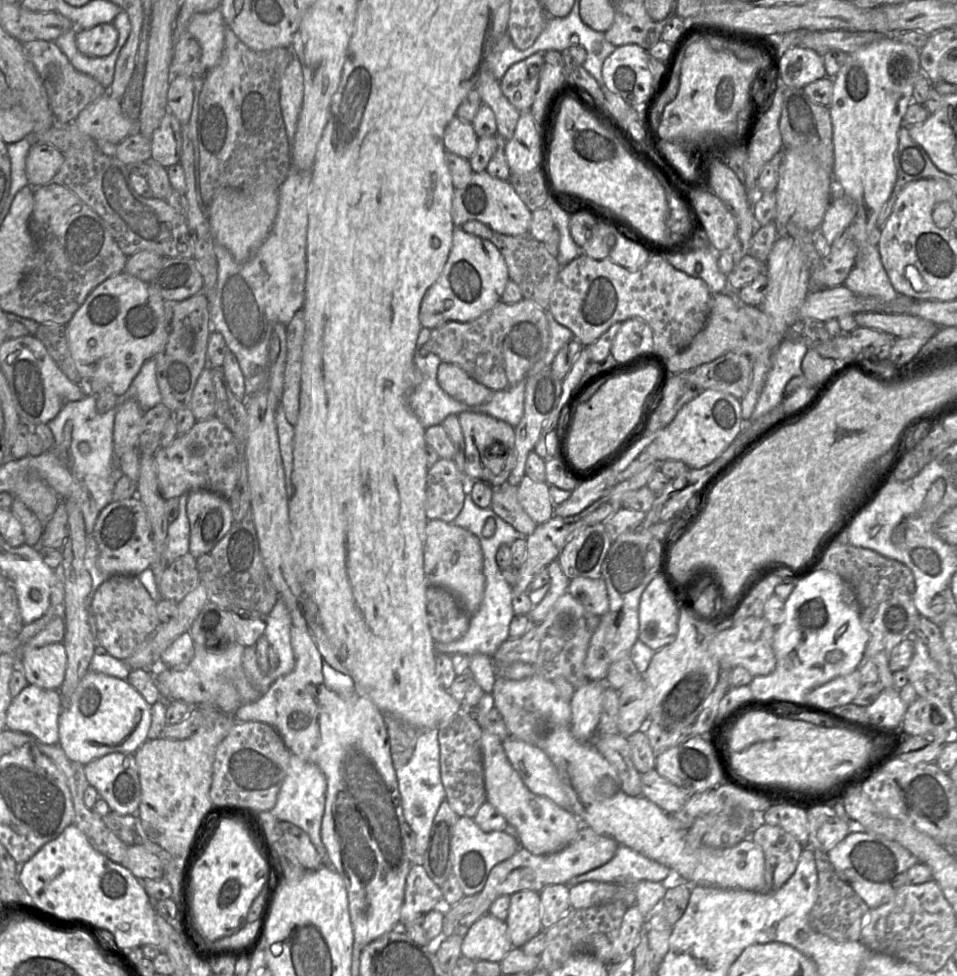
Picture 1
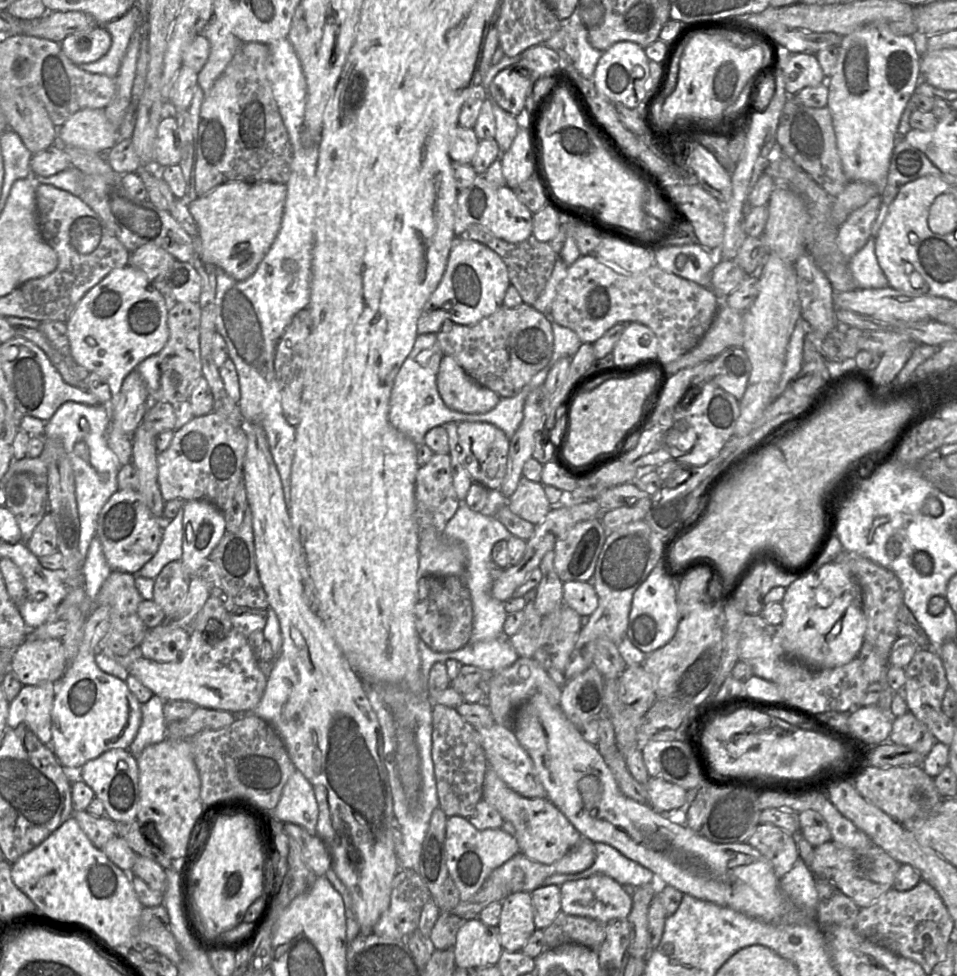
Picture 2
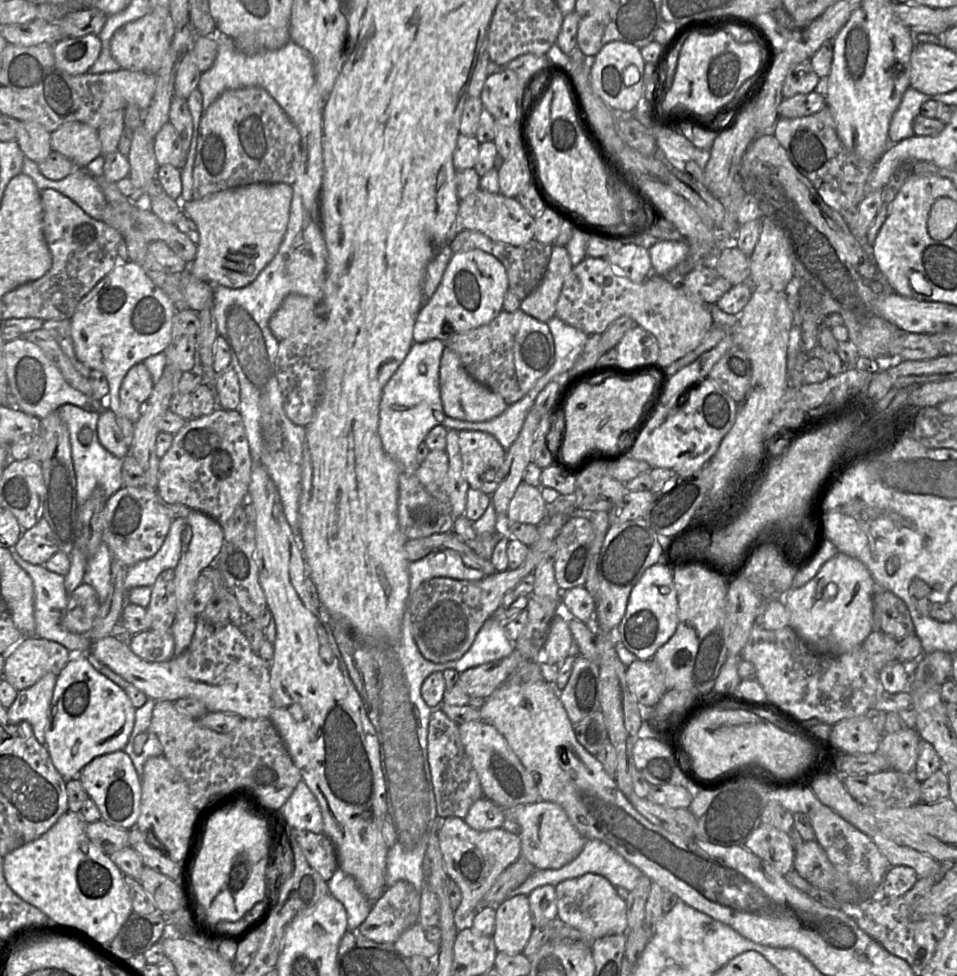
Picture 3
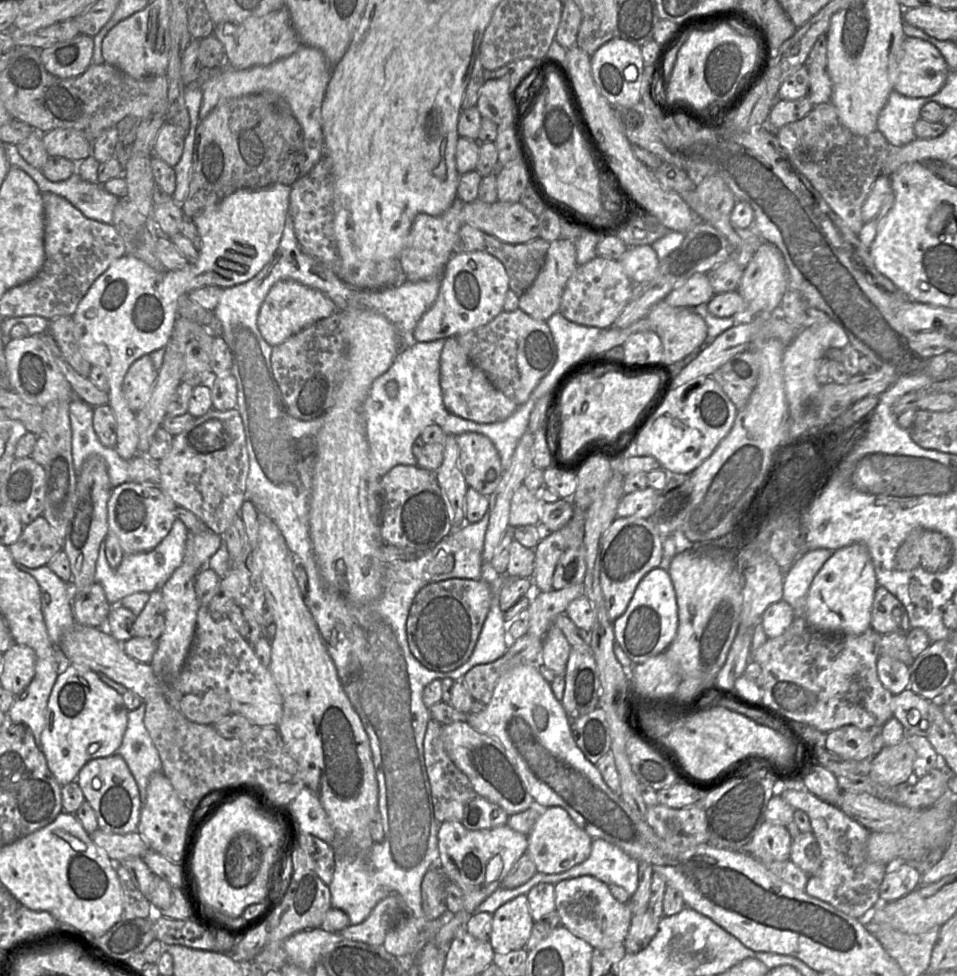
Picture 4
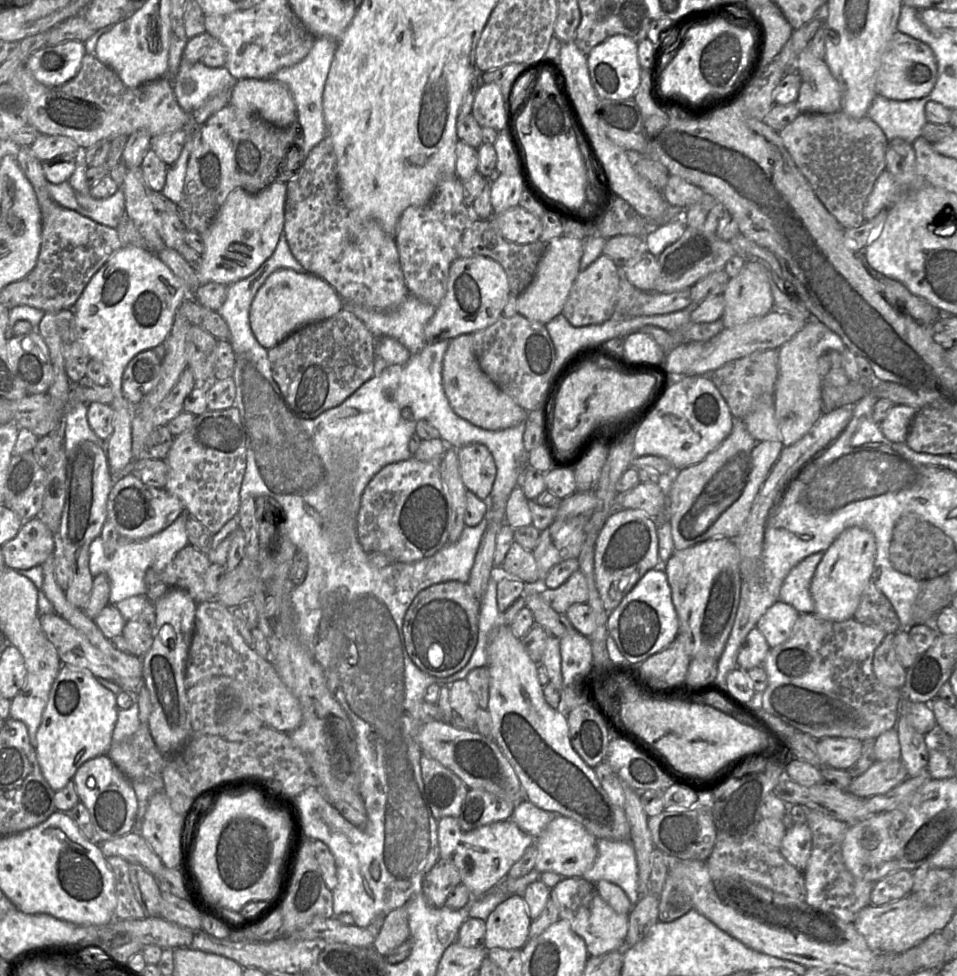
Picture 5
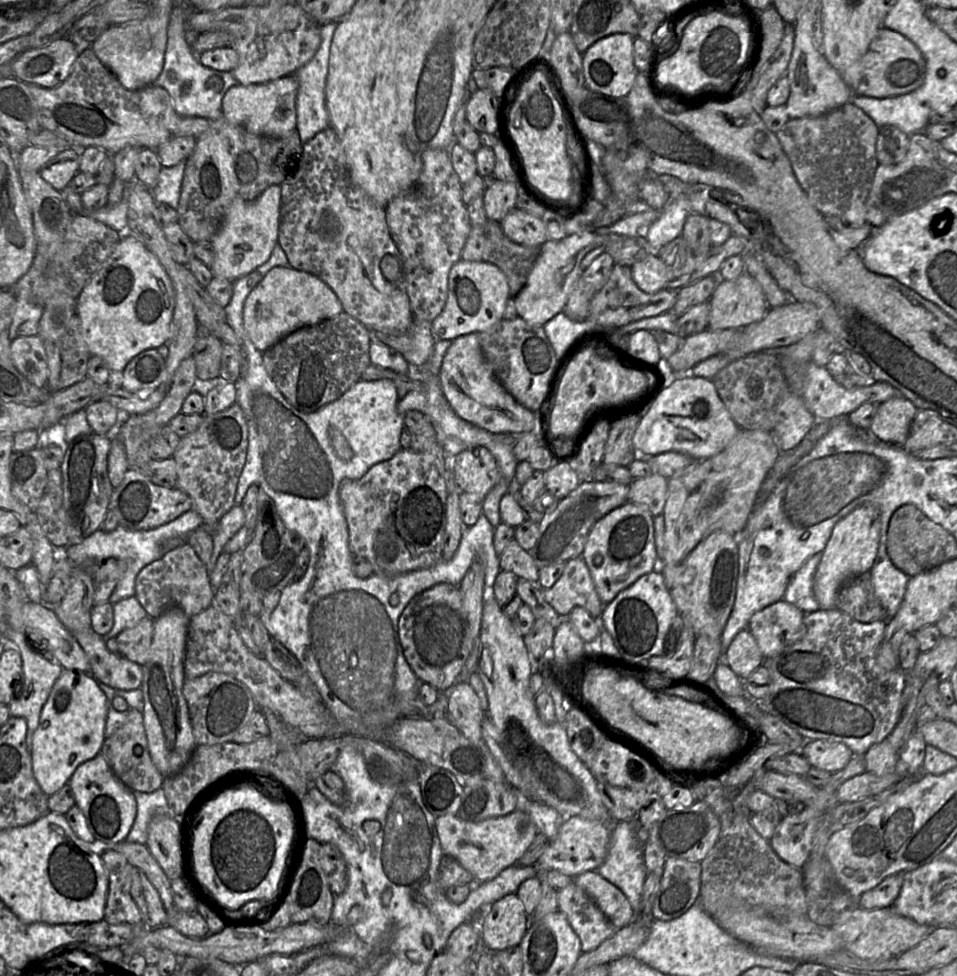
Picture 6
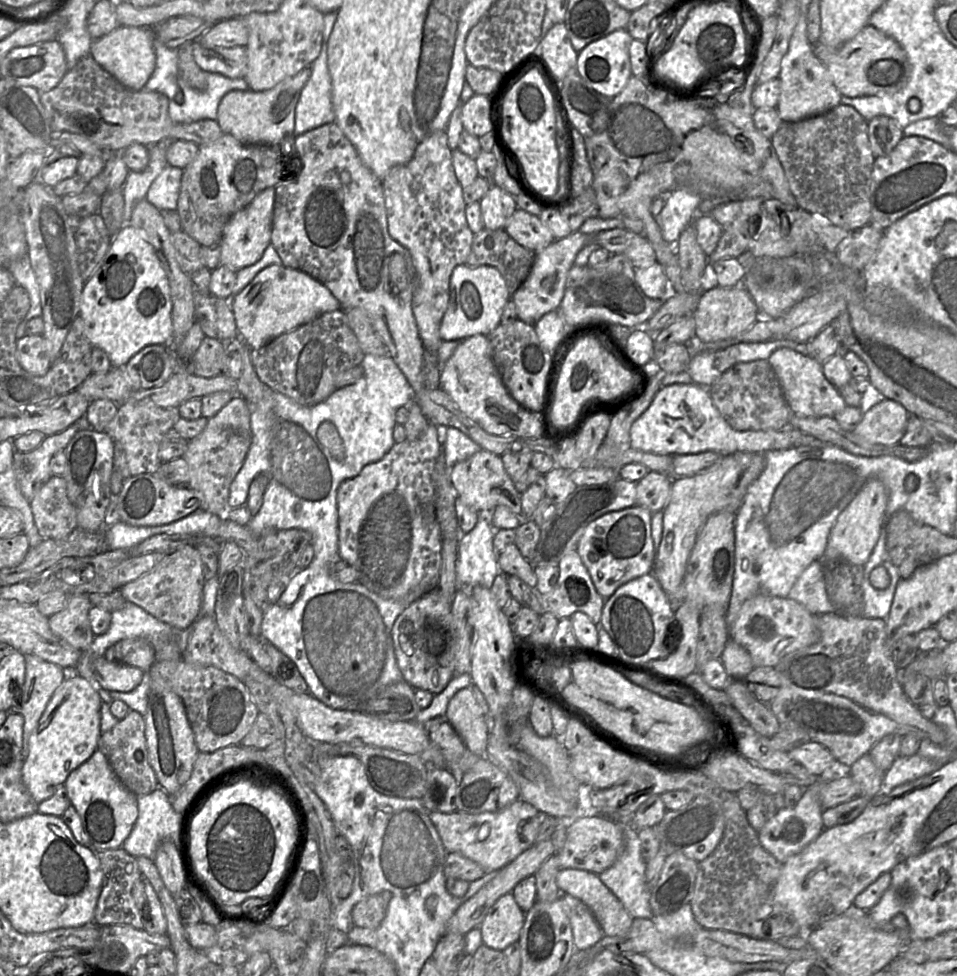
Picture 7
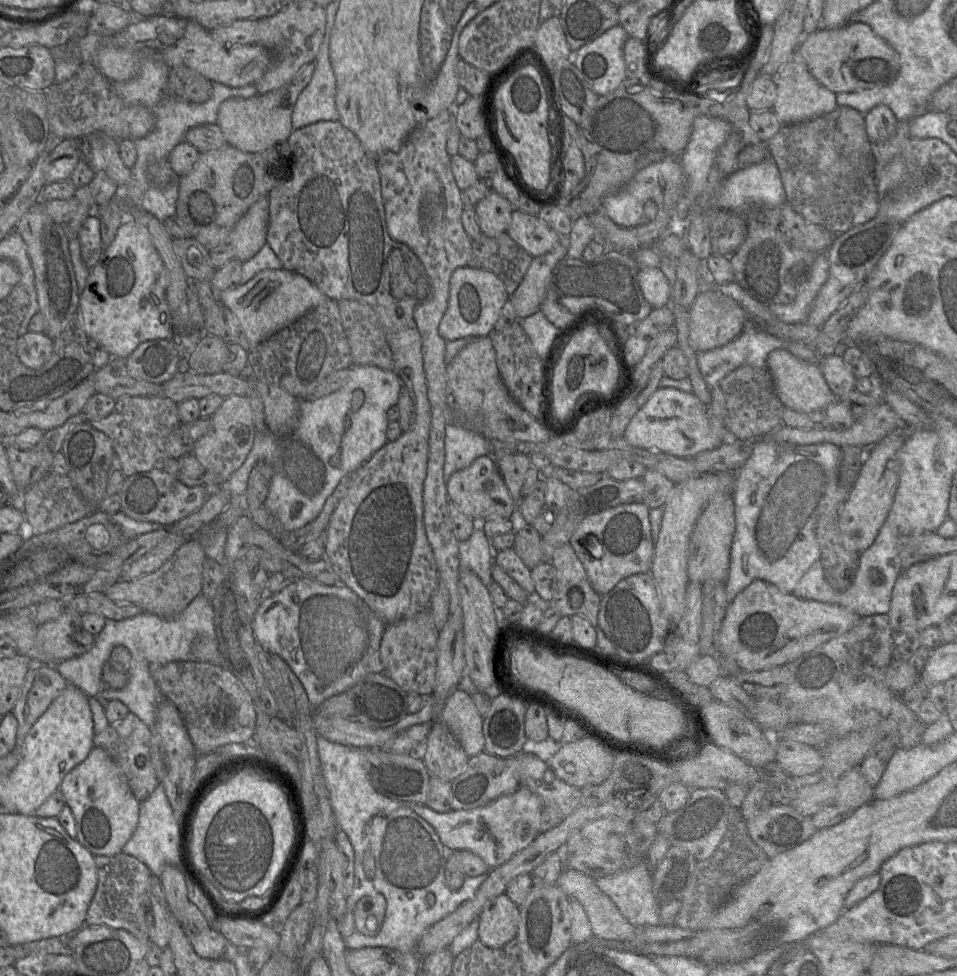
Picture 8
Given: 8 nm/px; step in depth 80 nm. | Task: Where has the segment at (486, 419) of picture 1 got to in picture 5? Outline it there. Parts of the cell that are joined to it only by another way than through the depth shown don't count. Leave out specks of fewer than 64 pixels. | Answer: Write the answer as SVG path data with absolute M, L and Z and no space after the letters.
M480 443L457 449L459 474L467 491L487 500L492 491L497 468L490 450Z

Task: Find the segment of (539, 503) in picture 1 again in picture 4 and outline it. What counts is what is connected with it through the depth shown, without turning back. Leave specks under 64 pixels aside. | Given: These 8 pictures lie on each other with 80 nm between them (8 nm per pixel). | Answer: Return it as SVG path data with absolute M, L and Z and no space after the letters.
M521 485L514 493L509 509L509 527L539 525L539 498Z

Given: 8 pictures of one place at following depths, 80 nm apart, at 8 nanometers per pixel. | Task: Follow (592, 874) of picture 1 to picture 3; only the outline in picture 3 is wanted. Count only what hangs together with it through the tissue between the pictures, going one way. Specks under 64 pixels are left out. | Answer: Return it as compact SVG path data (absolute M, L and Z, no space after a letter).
M588 839L584 845L584 848L580 854L570 863L559 869L545 869L534 870L534 872L528 877L528 879L516 889L509 892L507 898L524 894L529 895L532 890L543 885L557 885L561 881L566 879L572 879L580 877L586 873L594 873L607 878L614 886L621 886L629 892L639 882L642 877L642 871L628 862L618 852L616 852L611 846L598 839Z

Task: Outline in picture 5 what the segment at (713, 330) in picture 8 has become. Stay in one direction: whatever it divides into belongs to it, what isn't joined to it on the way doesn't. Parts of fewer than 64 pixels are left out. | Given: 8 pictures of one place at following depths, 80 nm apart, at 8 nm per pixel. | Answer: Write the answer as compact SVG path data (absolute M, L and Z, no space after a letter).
M746 262L741 271L730 278L722 296L725 306L720 319L724 328L764 316L774 309L767 267L758 262Z

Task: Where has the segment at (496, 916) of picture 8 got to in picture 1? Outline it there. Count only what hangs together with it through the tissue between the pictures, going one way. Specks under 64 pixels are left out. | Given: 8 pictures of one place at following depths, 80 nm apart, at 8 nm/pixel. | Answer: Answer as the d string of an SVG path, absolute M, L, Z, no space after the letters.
M522 890L510 895L505 922L514 948L521 948L543 930L541 917L542 907L538 892Z

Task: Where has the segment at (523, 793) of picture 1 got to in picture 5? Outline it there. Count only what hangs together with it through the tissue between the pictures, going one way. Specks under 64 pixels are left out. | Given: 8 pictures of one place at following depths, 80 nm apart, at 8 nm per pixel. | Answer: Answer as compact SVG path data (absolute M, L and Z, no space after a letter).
M556 815L540 836L535 838L538 857L535 869L540 873L555 872L563 878L579 878L593 865L597 854L597 838L576 820Z

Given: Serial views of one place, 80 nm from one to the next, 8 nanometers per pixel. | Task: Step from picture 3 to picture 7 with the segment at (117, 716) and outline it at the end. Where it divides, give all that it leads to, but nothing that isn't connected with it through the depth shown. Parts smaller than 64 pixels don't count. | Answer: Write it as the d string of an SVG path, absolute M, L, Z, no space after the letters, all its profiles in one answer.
M67 672L67 677L55 690L29 737L29 753L22 767L22 781L38 804L52 797L56 790L64 785L69 774L86 762L98 749L98 741L102 734L101 704L98 691L87 680L75 672Z

